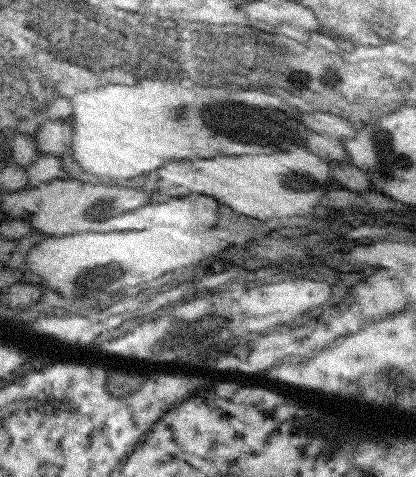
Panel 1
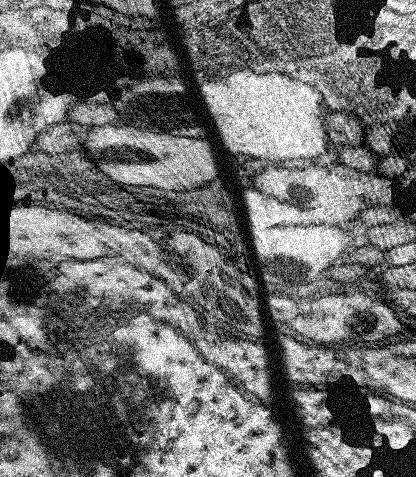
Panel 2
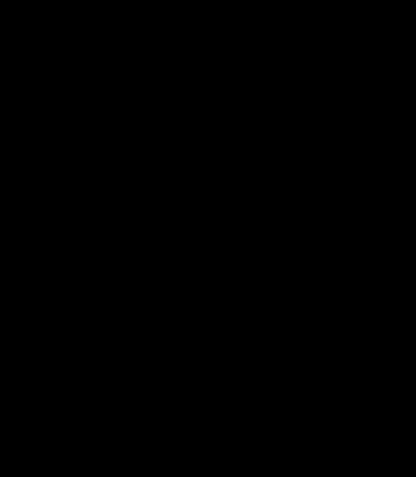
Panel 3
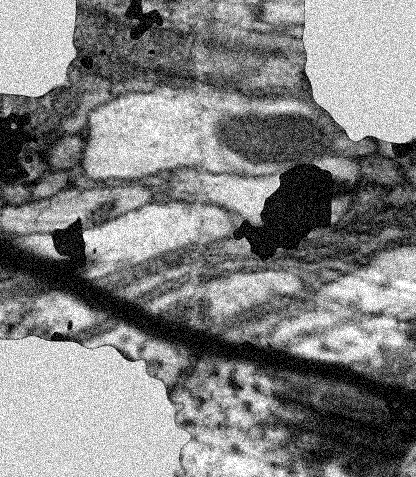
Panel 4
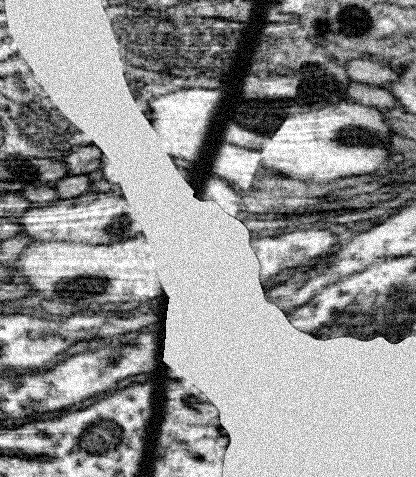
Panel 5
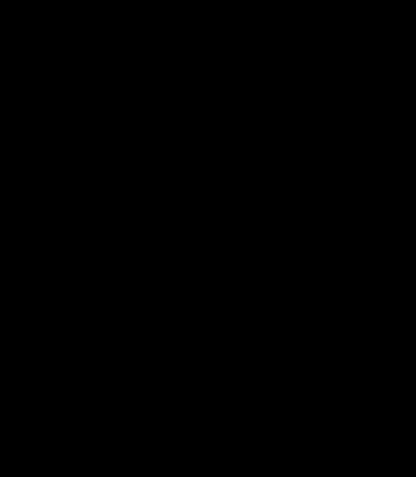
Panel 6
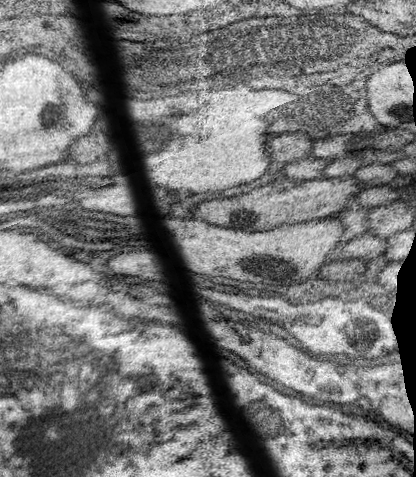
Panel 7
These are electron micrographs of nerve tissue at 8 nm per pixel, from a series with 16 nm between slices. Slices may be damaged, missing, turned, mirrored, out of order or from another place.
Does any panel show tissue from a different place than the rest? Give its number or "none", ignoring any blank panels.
none

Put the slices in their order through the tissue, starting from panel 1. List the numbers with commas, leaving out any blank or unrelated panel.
1, 4, 2, 5, 7

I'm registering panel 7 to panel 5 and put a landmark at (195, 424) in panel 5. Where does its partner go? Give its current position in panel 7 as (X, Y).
(186, 424)

